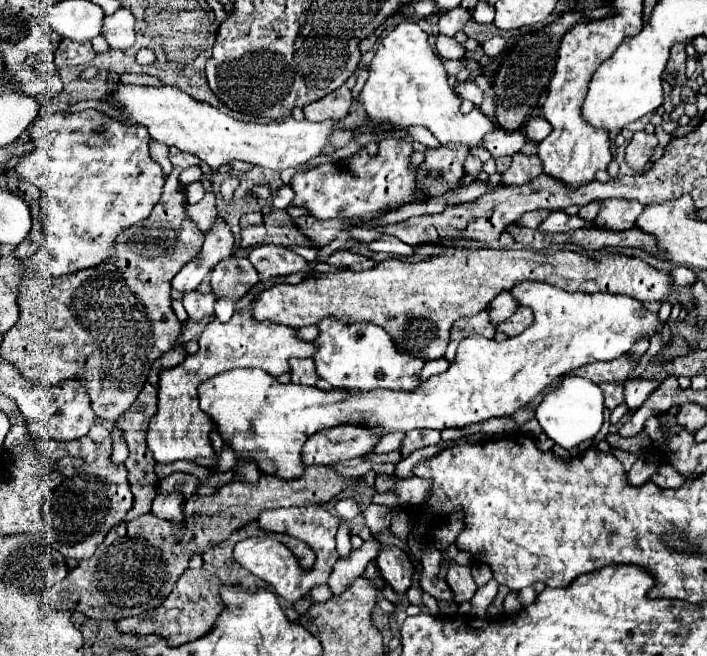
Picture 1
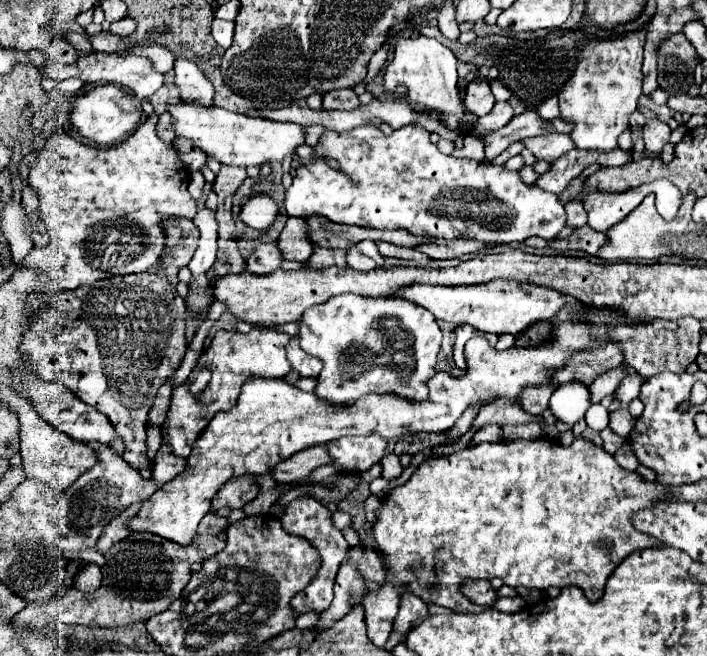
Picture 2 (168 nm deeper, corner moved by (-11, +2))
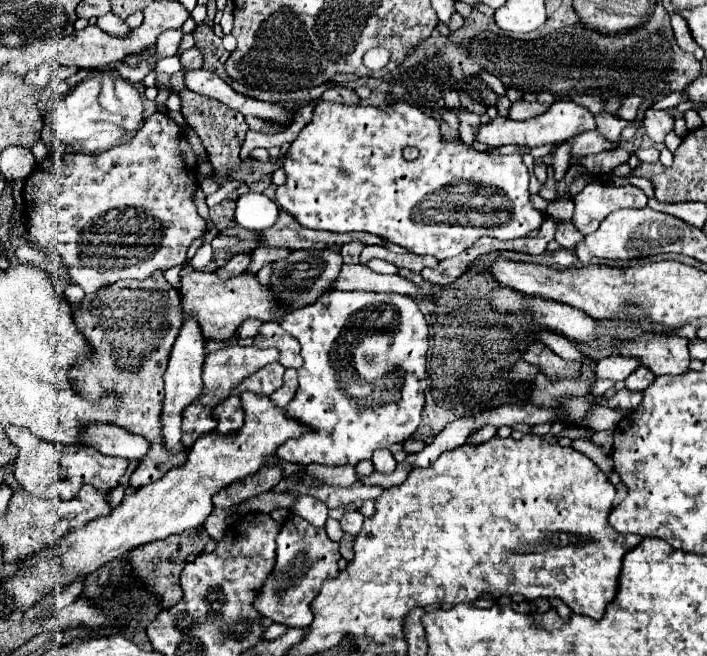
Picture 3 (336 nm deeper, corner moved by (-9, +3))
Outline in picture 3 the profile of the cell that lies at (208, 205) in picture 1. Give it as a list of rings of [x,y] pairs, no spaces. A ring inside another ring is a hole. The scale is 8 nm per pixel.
[[[186,316],[182,330],[176,338],[176,344],[172,348],[168,370],[164,374],[166,396],[164,396],[164,408],[162,408],[162,436],[164,436],[166,448],[170,448],[172,452],[184,450],[184,446],[180,442],[180,436],[182,436],[180,414],[186,406],[190,406],[194,402],[194,398],[202,396],[202,364],[204,364],[204,358],[206,358],[206,352],[204,352],[202,328],[198,328],[198,320],[194,320],[194,316]]]

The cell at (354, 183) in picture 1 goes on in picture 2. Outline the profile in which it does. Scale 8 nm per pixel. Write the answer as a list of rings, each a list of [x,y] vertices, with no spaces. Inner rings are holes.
[[[360,125],[358,129],[338,133],[326,129],[314,145],[312,163],[296,169],[292,185],[286,189],[286,215],[306,217],[320,215],[332,223],[358,225],[370,229],[406,229],[418,237],[430,239],[476,239],[484,243],[512,243],[538,235],[546,241],[554,239],[564,227],[564,205],[554,193],[522,181],[518,171],[488,161],[476,163],[472,159],[456,159],[442,155],[430,141],[430,133],[420,125],[404,125],[392,135],[384,135],[374,125]],[[328,159],[340,163],[340,171],[328,165]]]

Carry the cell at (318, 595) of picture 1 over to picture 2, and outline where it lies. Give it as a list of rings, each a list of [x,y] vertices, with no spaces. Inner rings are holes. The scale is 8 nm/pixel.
[[[310,611],[308,613],[299,615],[296,618],[296,628],[303,630],[313,627],[321,614],[322,613],[314,613],[314,611]]]

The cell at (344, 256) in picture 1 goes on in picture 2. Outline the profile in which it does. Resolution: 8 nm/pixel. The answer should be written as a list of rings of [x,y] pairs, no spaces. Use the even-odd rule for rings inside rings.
[[[316,247],[312,251],[312,255],[304,263],[310,269],[326,269],[326,267],[332,267],[332,265],[346,267],[346,251],[342,251],[342,249],[322,249],[322,247]]]

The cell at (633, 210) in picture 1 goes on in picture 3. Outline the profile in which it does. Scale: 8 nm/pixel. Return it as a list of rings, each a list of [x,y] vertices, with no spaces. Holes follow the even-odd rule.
[[[594,180],[580,194],[574,196],[576,208],[574,208],[572,224],[586,236],[586,234],[594,232],[598,228],[598,224],[608,214],[612,214],[614,210],[620,210],[620,208],[644,208],[646,202],[648,202],[648,196],[640,188],[636,188],[636,186],[610,186],[604,180]]]

